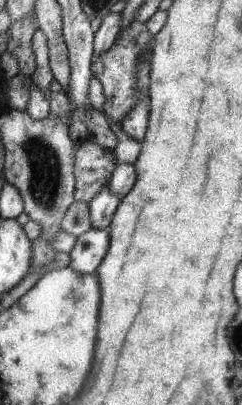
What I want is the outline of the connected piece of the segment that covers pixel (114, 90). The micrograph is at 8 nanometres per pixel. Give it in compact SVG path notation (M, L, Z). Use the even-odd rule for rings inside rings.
M131 21L119 37L115 37L113 43L107 47L107 51L99 53L99 57L91 57L89 69L92 77L99 80L103 90L103 117L111 123L121 123L121 119L127 115L127 111L137 103L135 93L135 69L137 69L137 57L149 49L145 55L147 61L151 61L151 47L153 47L153 35L145 29L144 23Z

